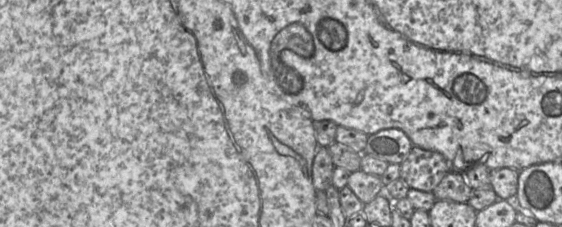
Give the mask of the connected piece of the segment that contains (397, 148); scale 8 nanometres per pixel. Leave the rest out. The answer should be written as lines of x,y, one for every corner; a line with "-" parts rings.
385,129
368,136
365,154
383,160
387,164
402,163
413,144
399,129

